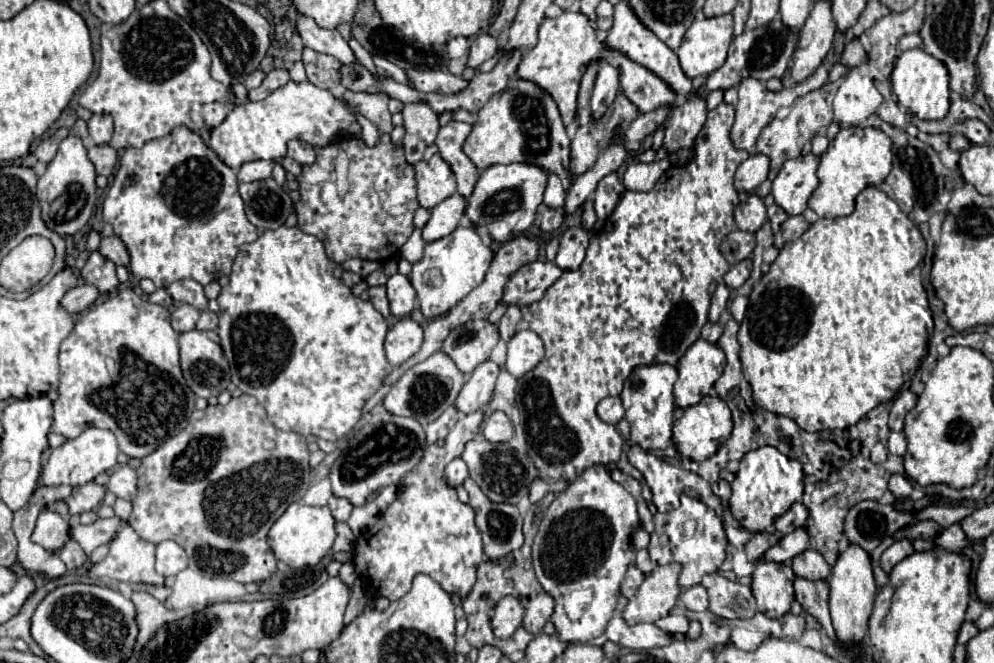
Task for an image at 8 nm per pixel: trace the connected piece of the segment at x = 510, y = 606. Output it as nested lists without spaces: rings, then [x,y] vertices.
[[[504,597],[494,607],[492,615],[492,629],[498,639],[508,639],[514,635],[514,631],[522,625],[524,607],[516,597]]]

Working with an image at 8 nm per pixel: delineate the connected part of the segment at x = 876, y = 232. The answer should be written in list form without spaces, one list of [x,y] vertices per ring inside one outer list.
[[[866,187],[856,197],[856,209],[852,215],[838,217],[838,219],[820,219],[812,223],[810,229],[800,239],[786,245],[776,257],[776,261],[770,265],[770,271],[762,275],[760,279],[762,289],[752,291],[746,317],[740,323],[740,331],[738,331],[738,343],[742,347],[740,349],[742,371],[744,371],[744,379],[752,385],[756,405],[776,415],[794,419],[798,427],[802,427],[804,431],[824,431],[824,429],[852,427],[862,417],[866,417],[866,413],[872,411],[876,405],[892,401],[894,395],[900,391],[900,387],[914,377],[922,357],[926,355],[926,341],[934,328],[932,312],[928,307],[926,291],[920,277],[920,265],[924,255],[926,255],[926,241],[920,235],[918,227],[908,219],[906,213],[902,213],[898,203],[878,187]]]

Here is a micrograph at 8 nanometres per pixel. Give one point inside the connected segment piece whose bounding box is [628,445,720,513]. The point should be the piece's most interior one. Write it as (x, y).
(667, 482)

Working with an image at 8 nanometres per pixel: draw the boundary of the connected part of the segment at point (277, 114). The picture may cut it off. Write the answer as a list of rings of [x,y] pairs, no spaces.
[[[288,81],[284,87],[272,91],[262,101],[246,101],[236,105],[224,123],[212,129],[208,145],[232,169],[256,159],[280,161],[286,155],[286,143],[302,139],[312,147],[328,147],[344,139],[362,139],[362,127],[356,119],[358,107],[334,97],[328,89],[320,89],[310,81]]]

